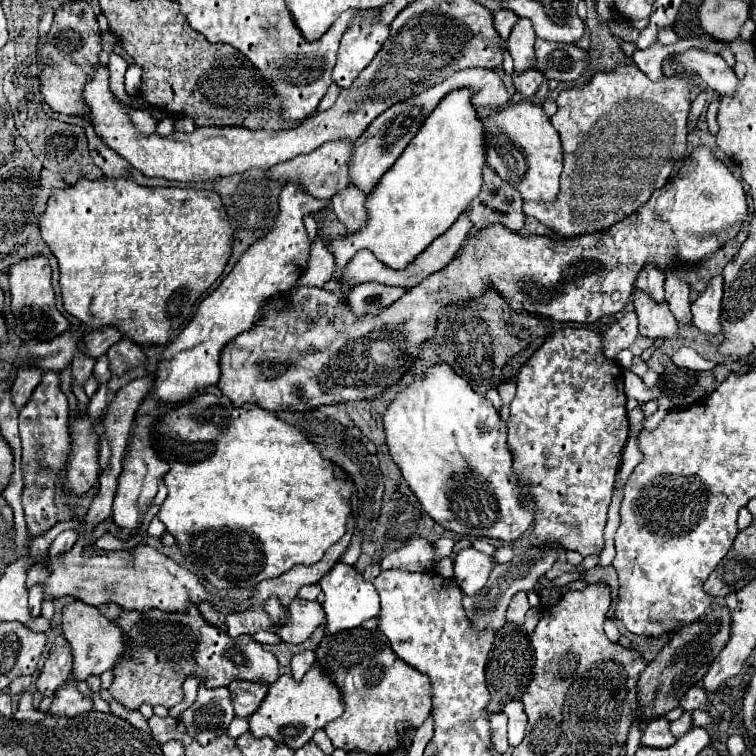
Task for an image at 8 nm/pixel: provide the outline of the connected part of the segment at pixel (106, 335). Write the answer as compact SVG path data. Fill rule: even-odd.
M104 327L104 329L96 329L90 335L86 335L84 345L86 345L88 355L100 357L102 353L106 353L120 339L122 339L122 333L116 327Z

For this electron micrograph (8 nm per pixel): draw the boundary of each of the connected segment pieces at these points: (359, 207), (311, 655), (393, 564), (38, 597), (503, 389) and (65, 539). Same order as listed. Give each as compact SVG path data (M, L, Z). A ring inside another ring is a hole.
M350 185L332 197L332 211L352 233L366 223L364 199L366 199L366 193L360 191L356 185Z
M302 651L302 653L294 655L292 657L292 665L290 665L294 679L302 679L306 675L306 671L310 669L310 665L314 663L314 659L316 659L314 651Z
M412 539L402 549L386 555L380 563L382 569L404 569L404 571L432 571L434 565L434 543L428 539Z
M32 587L28 590L28 605L30 609L30 615L36 619L40 615L40 609L42 609L42 587Z
M516 379L504 381L504 383L498 387L498 393L500 393L500 397L502 397L502 403L508 405L508 403L514 399L514 393L516 393Z
M72 529L62 531L62 533L60 533L60 535L58 535L58 537L52 541L48 557L58 557L60 553L70 551L70 549L72 549L72 545L76 543L76 539L78 539L78 533L76 533L76 531L72 531Z

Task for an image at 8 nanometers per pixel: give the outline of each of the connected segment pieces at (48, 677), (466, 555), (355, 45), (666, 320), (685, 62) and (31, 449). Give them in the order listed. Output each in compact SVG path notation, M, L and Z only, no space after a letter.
M58 637L54 641L54 645L48 651L46 663L42 673L36 679L36 689L44 695L44 697L52 697L54 691L68 679L68 675L72 673L72 647L66 641L66 637Z
M472 547L462 549L454 561L454 573L460 581L460 589L464 595L474 595L480 591L490 573L492 573L492 557L484 555Z
M366 9L354 15L342 37L338 49L338 61L332 79L340 87L350 87L358 73L376 57L382 43L388 39L390 29L378 21L376 9Z
M636 289L632 295L634 311L638 315L638 329L640 335L650 339L670 339L676 331L676 319L668 309L668 303L654 301L648 293Z
M690 49L672 59L678 63L678 67L684 67L686 71L692 71L694 75L698 75L698 79L710 89L714 89L718 95L728 95L728 97L736 95L738 77L724 63L720 55L700 51L700 49Z
M46 371L40 385L34 389L30 401L19 412L19 435L22 451L21 467L24 469L24 493L22 505L26 513L26 525L32 535L40 535L56 525L54 493L56 483L64 471L68 459L70 437L68 437L68 399L60 389L60 377L56 371Z

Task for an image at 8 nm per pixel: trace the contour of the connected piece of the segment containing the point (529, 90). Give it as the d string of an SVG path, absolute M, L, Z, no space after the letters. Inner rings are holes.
M536 69L512 75L512 83L514 83L516 91L522 93L524 97L532 97L538 91L538 87L542 85L542 81L544 81L544 75L540 71L536 71Z

